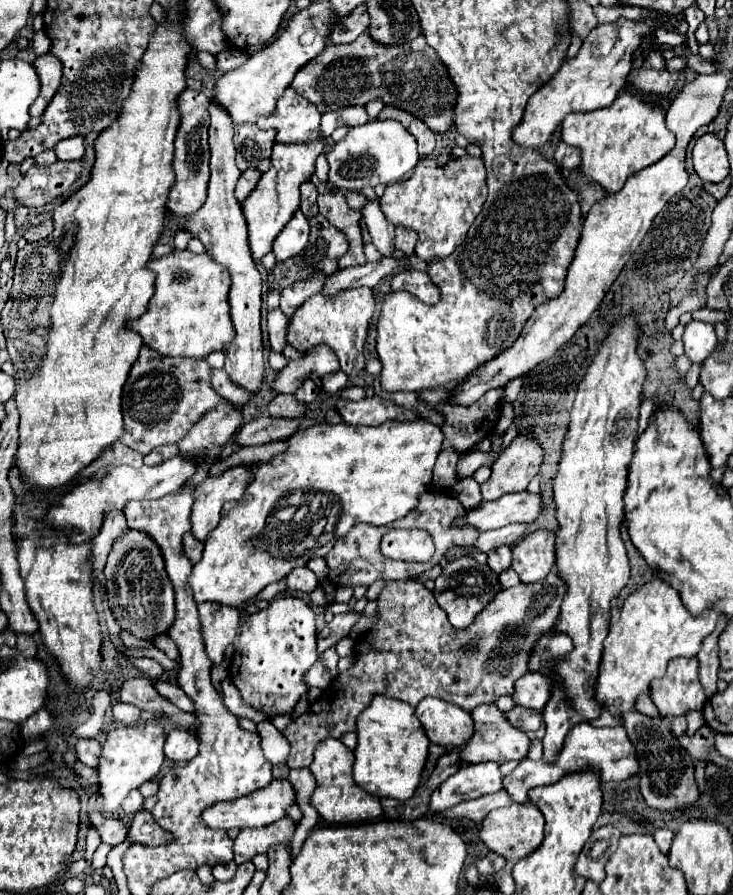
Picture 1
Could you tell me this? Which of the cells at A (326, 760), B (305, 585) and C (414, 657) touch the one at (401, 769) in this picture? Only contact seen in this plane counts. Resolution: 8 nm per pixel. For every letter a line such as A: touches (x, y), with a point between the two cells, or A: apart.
A: touches (357, 783)
B: apart
C: touches (385, 696)

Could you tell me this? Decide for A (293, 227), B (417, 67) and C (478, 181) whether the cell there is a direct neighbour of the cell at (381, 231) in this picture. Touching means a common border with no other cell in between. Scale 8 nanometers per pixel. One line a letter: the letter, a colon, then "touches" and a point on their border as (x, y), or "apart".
A: apart
B: apart
C: touches (384, 214)

